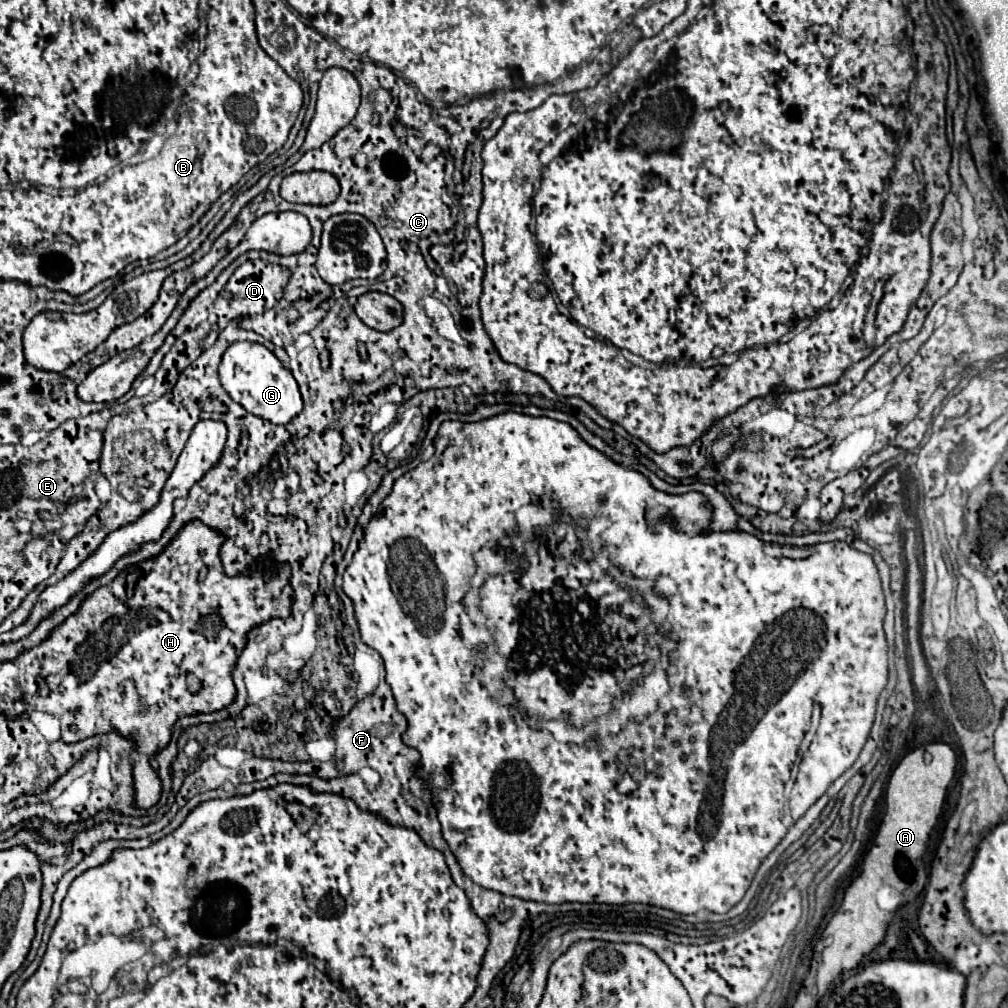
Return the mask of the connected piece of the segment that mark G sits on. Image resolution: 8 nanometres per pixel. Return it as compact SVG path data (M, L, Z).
M236 342L232 344L220 362L220 384L228 396L244 406L250 414L270 420L272 424L288 424L302 412L302 396L292 374L280 364L280 360L262 344Z

